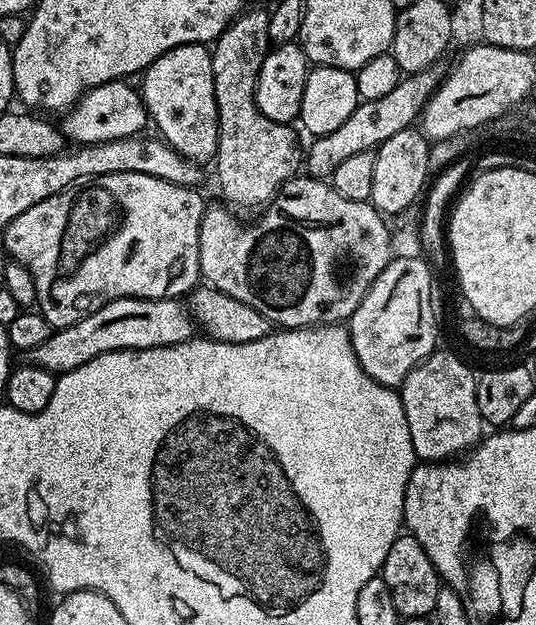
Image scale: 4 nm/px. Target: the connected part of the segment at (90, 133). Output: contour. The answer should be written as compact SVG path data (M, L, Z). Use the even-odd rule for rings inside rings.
M115 80L103 82L87 91L78 103L62 116L63 121L60 121L59 128L64 138L70 142L73 140L77 145L86 145L138 136L142 132L140 130L145 125L148 126L149 116L140 90L129 84L126 80Z

